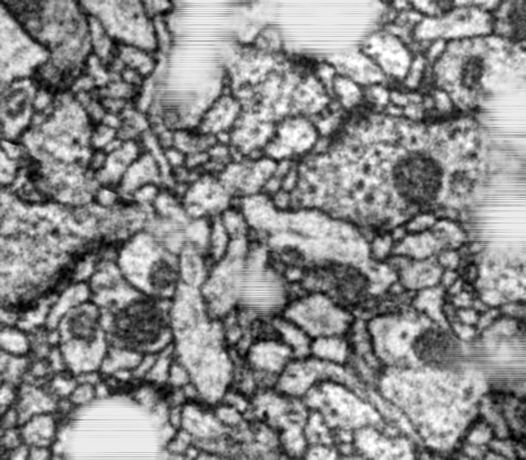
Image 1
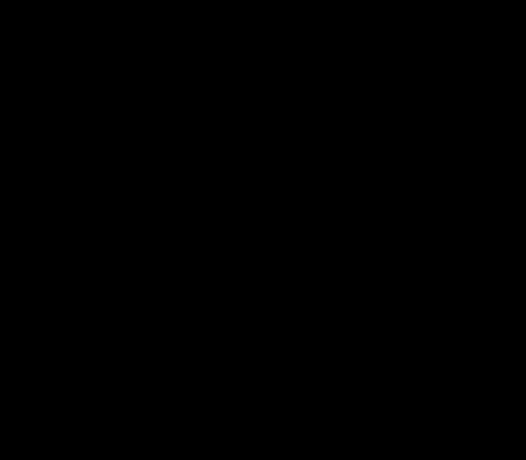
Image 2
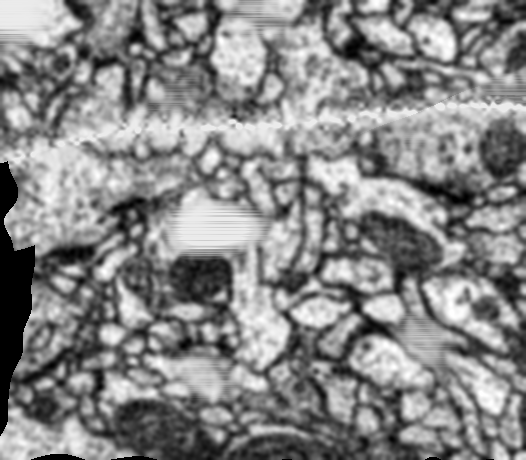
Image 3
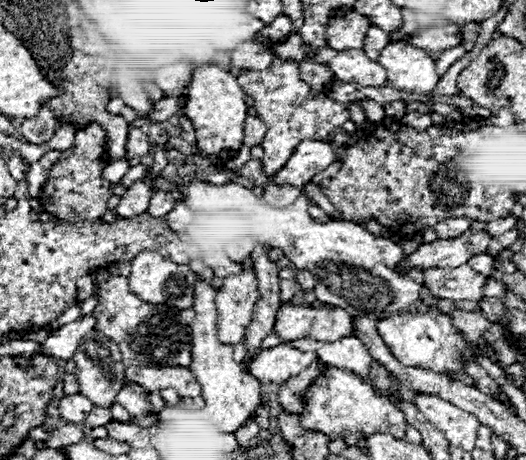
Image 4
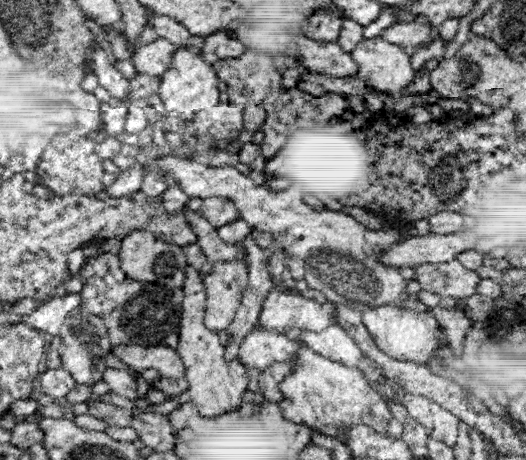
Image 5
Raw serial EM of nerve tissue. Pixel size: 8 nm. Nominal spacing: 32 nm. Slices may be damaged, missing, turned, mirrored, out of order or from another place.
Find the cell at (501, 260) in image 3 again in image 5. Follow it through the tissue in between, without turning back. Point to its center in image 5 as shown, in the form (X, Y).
(452, 280)

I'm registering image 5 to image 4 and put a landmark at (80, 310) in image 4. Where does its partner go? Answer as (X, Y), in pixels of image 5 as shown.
(69, 285)

